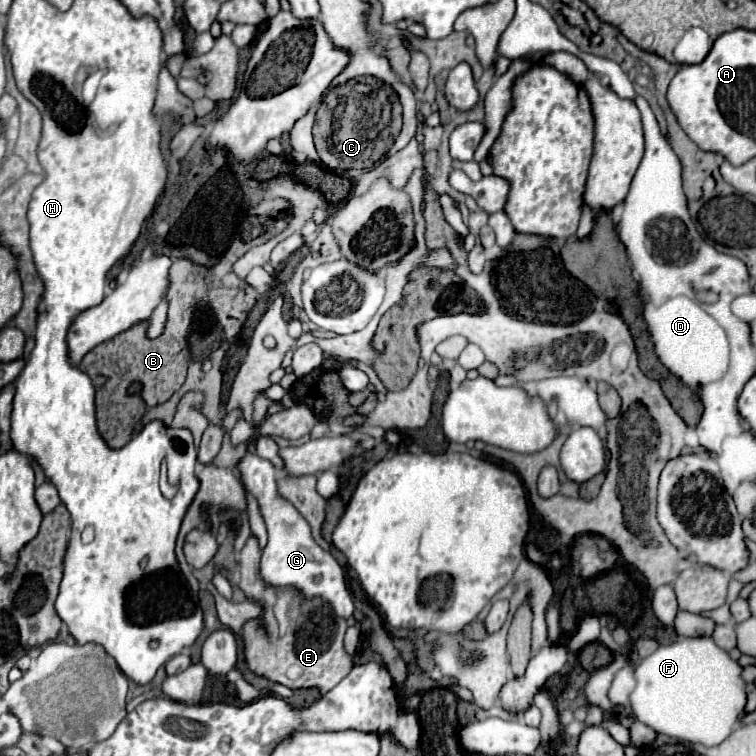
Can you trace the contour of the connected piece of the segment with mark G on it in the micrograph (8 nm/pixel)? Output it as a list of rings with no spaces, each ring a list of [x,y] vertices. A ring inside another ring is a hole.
[[[247,452],[239,460],[239,474],[241,474],[243,486],[247,486],[247,490],[257,498],[261,516],[263,516],[263,520],[267,524],[267,532],[269,532],[269,542],[261,556],[263,582],[271,588],[291,586],[291,588],[299,590],[305,600],[321,598],[327,604],[331,604],[331,608],[337,616],[347,620],[353,614],[353,600],[345,586],[345,570],[337,564],[337,560],[329,552],[321,550],[315,544],[309,524],[295,510],[295,506],[291,506],[287,500],[283,500],[277,494],[273,464],[269,460],[261,460],[253,452]]]

